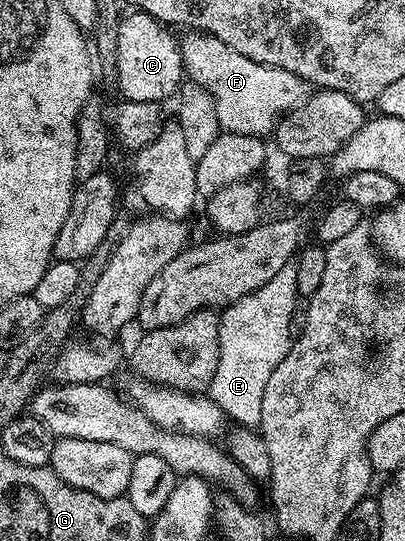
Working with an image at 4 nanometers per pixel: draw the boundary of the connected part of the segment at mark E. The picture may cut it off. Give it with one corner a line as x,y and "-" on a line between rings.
290,263
279,271
272,279
267,279
259,291
251,291
251,295
243,295
243,299
232,305
224,306
217,326
219,327
219,367
215,371
215,379
211,379
207,395
225,412
239,427
260,426
263,415
263,390
275,372
275,367
283,363
290,345
295,340
295,325
293,329
293,312
297,309
299,298
295,287
295,264

